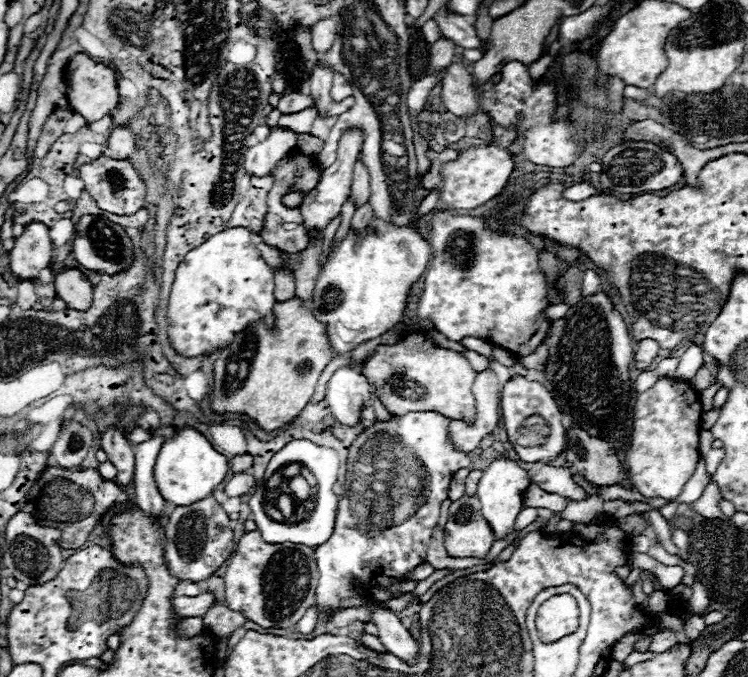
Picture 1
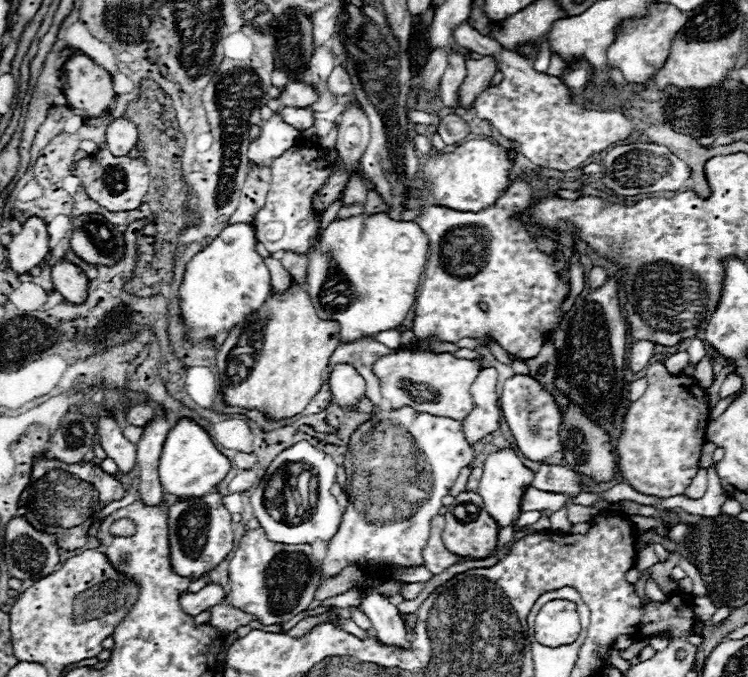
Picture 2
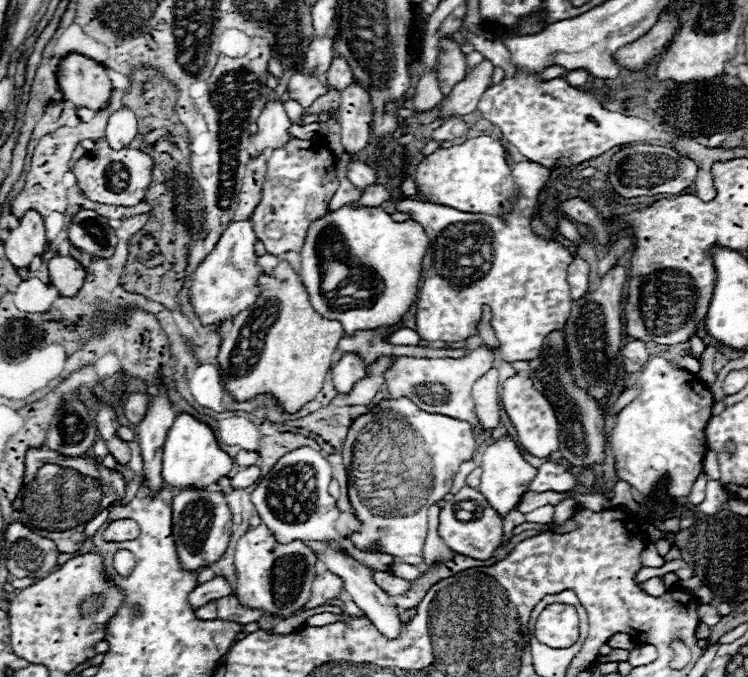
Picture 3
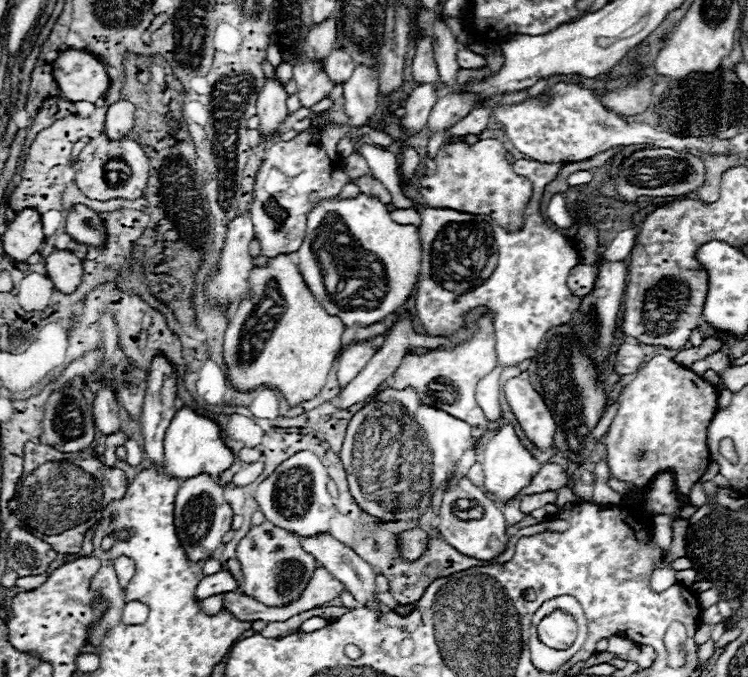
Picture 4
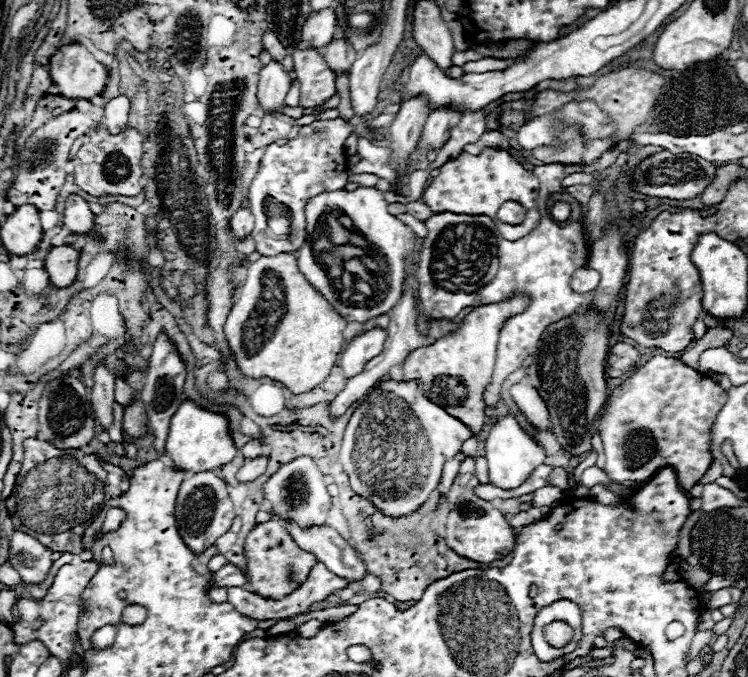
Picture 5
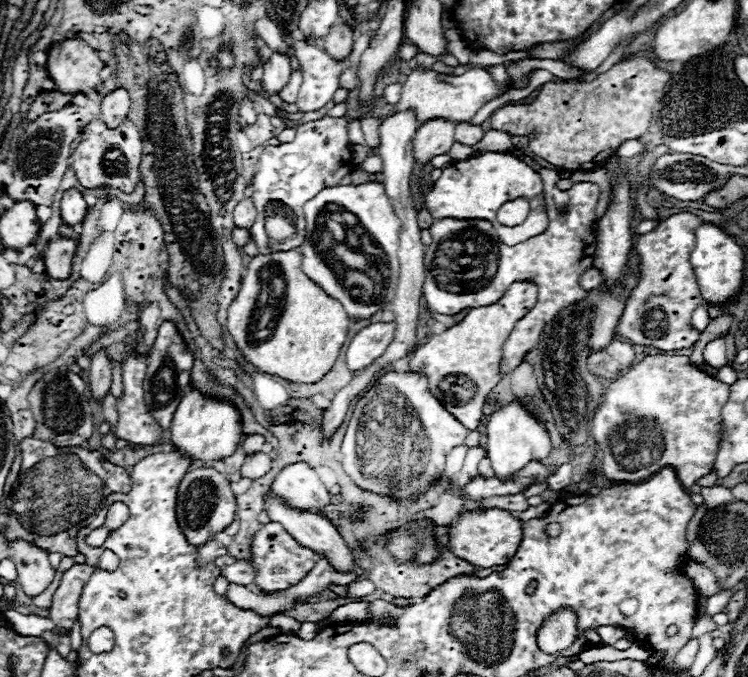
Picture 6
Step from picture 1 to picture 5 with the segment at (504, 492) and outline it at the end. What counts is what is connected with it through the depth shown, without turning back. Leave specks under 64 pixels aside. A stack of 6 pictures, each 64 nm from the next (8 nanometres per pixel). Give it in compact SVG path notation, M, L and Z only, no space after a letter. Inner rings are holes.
M506 414L498 422L492 424L488 438L486 438L486 444L484 444L484 456L488 460L490 484L504 488L504 490L520 486L530 476L530 472L536 466L540 466L546 458L544 448L536 442L534 434L530 430L526 430L524 426L520 426L520 422L516 420L514 414Z

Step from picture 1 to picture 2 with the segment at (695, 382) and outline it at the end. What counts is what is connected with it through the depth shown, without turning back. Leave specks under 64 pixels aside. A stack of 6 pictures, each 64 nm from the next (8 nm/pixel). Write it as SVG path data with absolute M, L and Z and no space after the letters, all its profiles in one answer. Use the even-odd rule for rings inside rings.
M706 354L706 356L698 362L698 366L696 366L696 370L694 370L694 380L696 380L704 390L706 390L706 388L710 388L712 380L714 380L712 356L710 356L710 354Z

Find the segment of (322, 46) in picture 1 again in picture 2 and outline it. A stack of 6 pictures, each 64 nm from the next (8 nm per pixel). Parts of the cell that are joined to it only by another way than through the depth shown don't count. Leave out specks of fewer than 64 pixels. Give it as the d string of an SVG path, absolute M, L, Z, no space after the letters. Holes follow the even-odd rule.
M326 6L326 8L320 8L318 12L314 12L312 24L314 24L314 44L320 46L320 44L324 44L324 42L332 36L332 32L334 32L336 8L334 8L334 6Z

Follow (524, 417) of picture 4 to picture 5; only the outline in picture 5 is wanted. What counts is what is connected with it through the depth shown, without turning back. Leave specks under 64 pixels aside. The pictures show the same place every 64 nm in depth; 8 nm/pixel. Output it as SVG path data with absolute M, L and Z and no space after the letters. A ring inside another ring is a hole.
M516 384L512 386L510 390L512 398L516 400L518 408L526 414L526 418L540 430L544 428L550 428L550 414L548 414L548 408L544 404L544 400L540 398L540 394L530 386L530 384Z

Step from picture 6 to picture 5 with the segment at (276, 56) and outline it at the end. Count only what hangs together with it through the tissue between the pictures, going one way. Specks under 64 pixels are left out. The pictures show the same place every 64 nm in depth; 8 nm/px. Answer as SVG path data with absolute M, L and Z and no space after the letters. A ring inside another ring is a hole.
M272 60L262 68L258 84L258 102L266 110L266 114L270 110L280 110L288 88L290 88L290 74L282 68L278 60Z

